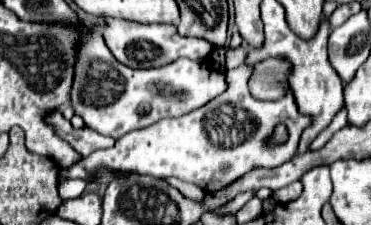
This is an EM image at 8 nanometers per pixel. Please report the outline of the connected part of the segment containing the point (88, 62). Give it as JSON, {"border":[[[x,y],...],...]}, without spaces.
{"border":[[[86,26],[78,38],[78,50],[76,50],[76,64],[74,64],[74,80],[70,86],[70,104],[74,108],[74,114],[84,120],[84,124],[104,136],[120,138],[122,134],[138,128],[146,128],[162,118],[170,116],[184,116],[186,112],[192,112],[218,94],[226,90],[224,82],[224,72],[210,70],[210,68],[200,68],[198,62],[188,60],[188,58],[178,58],[166,66],[160,68],[150,68],[150,70],[134,70],[128,66],[122,66],[106,48],[102,40],[102,32],[94,26]]]}

